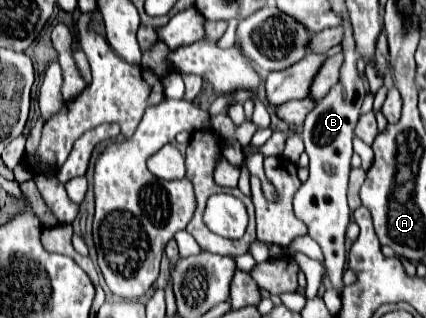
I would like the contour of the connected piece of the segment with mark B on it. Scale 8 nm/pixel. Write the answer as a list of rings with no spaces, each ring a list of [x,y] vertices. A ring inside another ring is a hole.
[[[344,19],[344,67],[340,73],[340,83],[332,87],[332,91],[316,103],[316,107],[308,113],[302,139],[306,145],[306,153],[310,157],[310,177],[294,195],[294,213],[308,227],[308,235],[320,245],[326,259],[326,277],[330,285],[342,293],[342,273],[346,269],[346,229],[350,221],[350,209],[346,203],[348,189],[348,173],[350,173],[350,157],[352,157],[352,137],[354,127],[358,123],[360,105],[368,93],[368,81],[356,69],[356,47],[350,29],[350,21]]]

